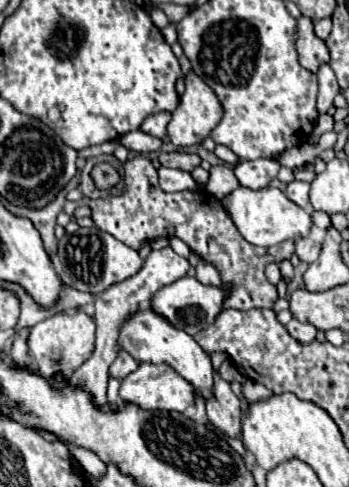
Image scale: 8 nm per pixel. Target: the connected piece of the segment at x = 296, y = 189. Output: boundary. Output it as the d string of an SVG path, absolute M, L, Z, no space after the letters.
M293 181L293 183L287 185L285 193L287 193L287 197L289 197L293 203L297 203L299 207L303 207L303 209L309 209L309 207L311 207L311 203L309 203L309 183Z

